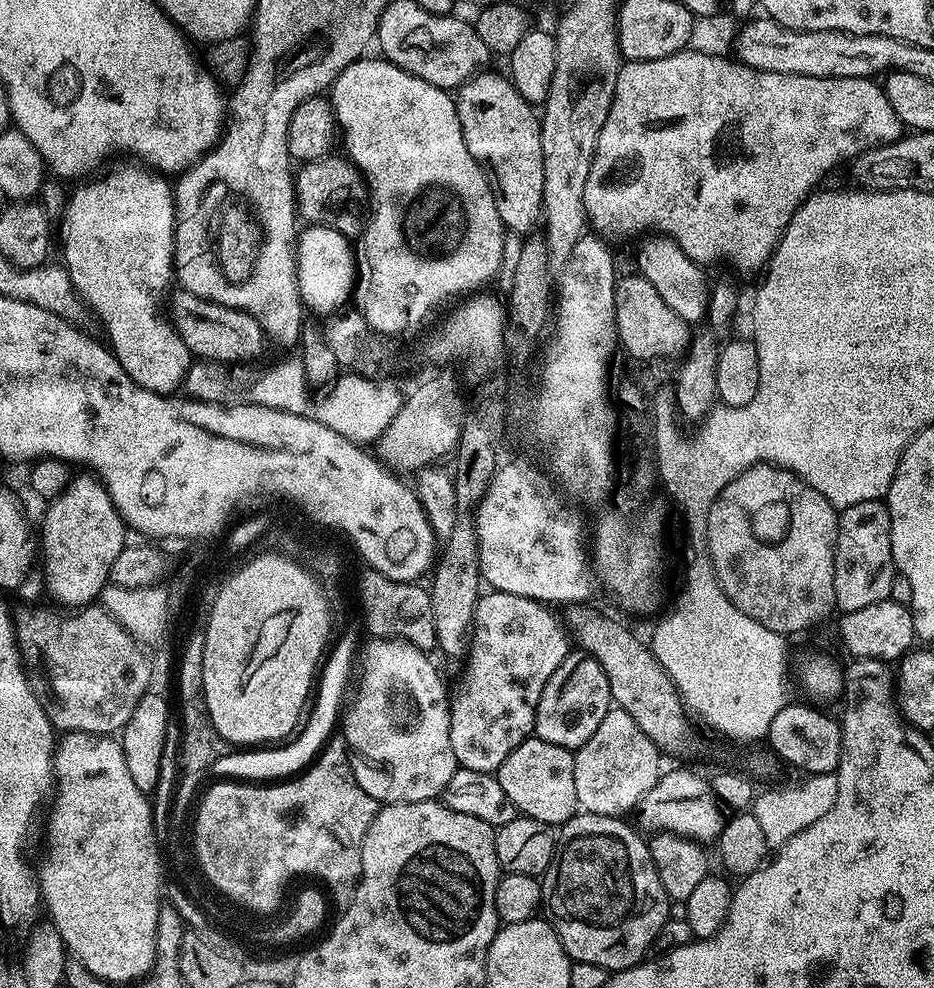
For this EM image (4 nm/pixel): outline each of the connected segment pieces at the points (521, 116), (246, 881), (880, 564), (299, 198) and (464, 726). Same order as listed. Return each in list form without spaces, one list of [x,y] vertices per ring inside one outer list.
[[[483,72],[473,76],[467,84],[461,84],[454,96],[462,138],[466,138],[466,150],[470,150],[488,175],[500,221],[511,231],[513,228],[528,234],[541,219],[544,202],[540,116],[537,109],[518,94],[507,75]]]
[[[336,734],[325,743],[316,759],[303,772],[283,782],[268,782],[263,786],[252,782],[216,782],[194,812],[194,826],[197,829],[194,836],[200,847],[198,856],[203,857],[212,880],[232,896],[272,914],[280,904],[280,891],[284,883],[296,872],[295,866],[288,864],[288,856],[308,856],[309,874],[321,876],[328,883],[327,891],[333,901],[336,899],[337,909],[348,908],[360,881],[362,842],[378,811],[377,800],[362,790],[360,776],[352,769],[348,756],[348,743],[343,735]]]
[[[871,500],[870,502],[858,502],[854,506],[843,509],[839,513],[836,525],[836,557],[834,558],[834,594],[836,595],[836,608],[841,613],[862,610],[862,606],[874,606],[874,602],[882,602],[890,597],[890,586],[894,575],[894,565],[892,563],[892,543],[890,542],[890,514],[888,506],[884,500]]]
[[[336,154],[329,155],[322,160],[310,160],[303,165],[304,168],[295,173],[296,203],[301,217],[308,222],[322,225],[325,228],[337,228],[342,235],[349,238],[359,237],[362,232],[361,225],[348,224],[352,212],[348,204],[360,204],[368,200],[370,188],[362,175],[360,168],[347,158],[339,160]]]
[[[488,590],[480,596],[472,618],[470,643],[467,645],[468,661],[464,664],[460,685],[456,692],[454,688],[450,700],[450,746],[454,746],[454,758],[459,767],[495,773],[502,762],[510,758],[510,750],[533,735],[538,698],[550,674],[562,666],[570,651],[570,637],[565,625],[552,612],[555,611],[540,601],[522,598],[518,594]]]

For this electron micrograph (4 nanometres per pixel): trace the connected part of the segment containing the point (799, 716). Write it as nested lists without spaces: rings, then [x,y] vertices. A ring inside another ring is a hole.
[[[792,703],[785,704],[768,727],[766,742],[773,749],[770,750],[807,775],[833,775],[841,756],[839,721],[810,706]]]

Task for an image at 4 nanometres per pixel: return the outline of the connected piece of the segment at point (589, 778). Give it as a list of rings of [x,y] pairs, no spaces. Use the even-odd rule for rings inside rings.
[[[615,706],[609,708],[598,730],[594,730],[588,741],[574,752],[574,794],[577,805],[583,811],[593,812],[599,816],[620,818],[625,815],[623,812],[631,813],[640,799],[660,781],[662,775],[660,759],[662,759],[660,749],[654,742],[650,742],[650,738],[646,738],[646,734],[642,734],[642,726],[638,726],[638,722],[634,722],[634,718],[626,714],[626,710]]]

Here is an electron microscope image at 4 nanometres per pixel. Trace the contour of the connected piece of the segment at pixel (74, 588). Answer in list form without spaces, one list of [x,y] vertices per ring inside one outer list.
[[[77,475],[63,493],[47,505],[48,513],[44,516],[44,525],[38,532],[38,548],[44,551],[44,584],[48,592],[60,604],[65,604],[65,609],[79,610],[91,605],[92,600],[101,595],[110,583],[114,558],[126,546],[124,532],[126,525],[118,510],[112,505],[110,494],[95,475]]]

